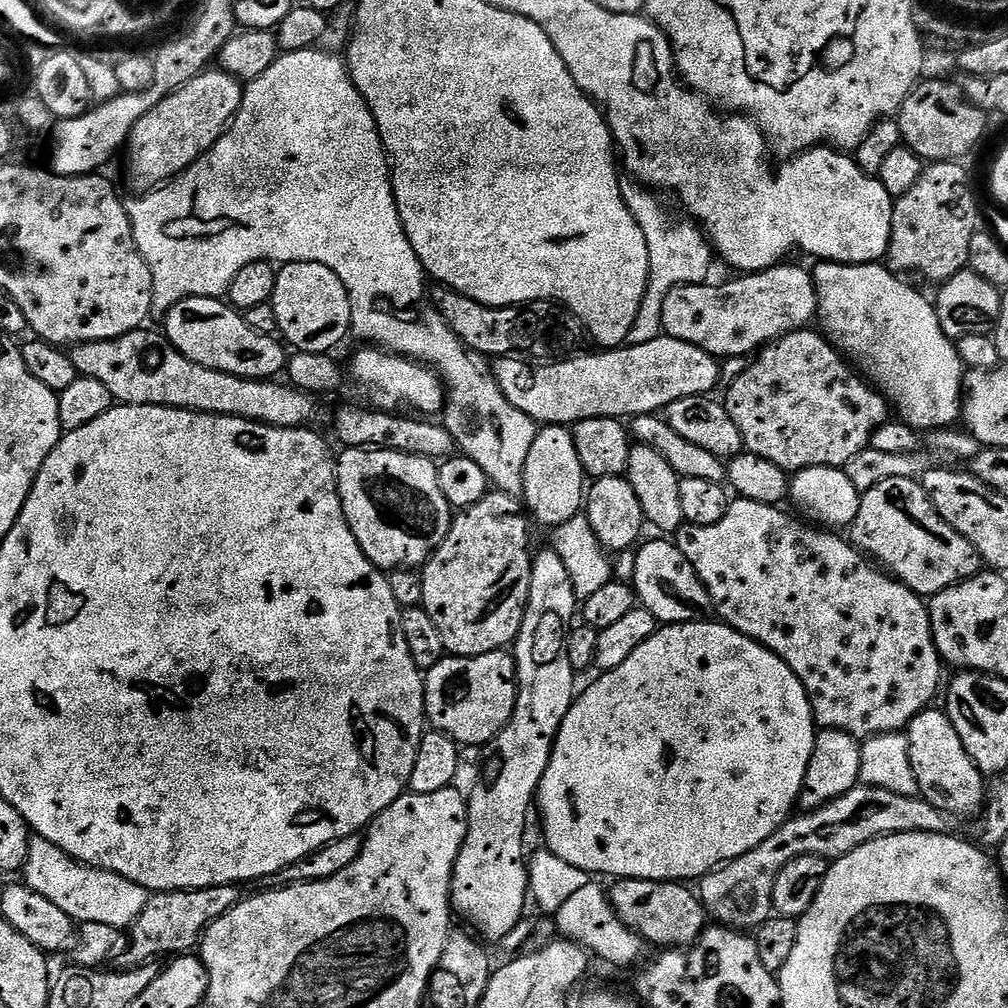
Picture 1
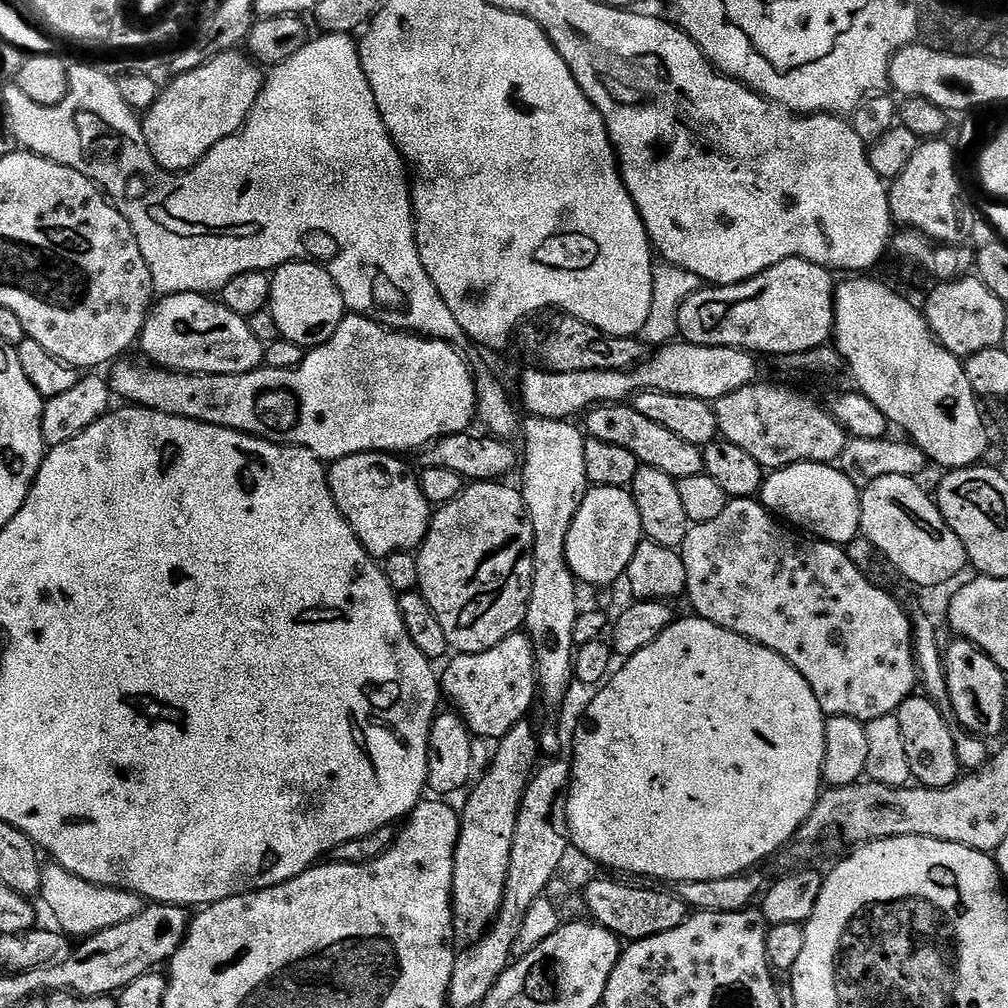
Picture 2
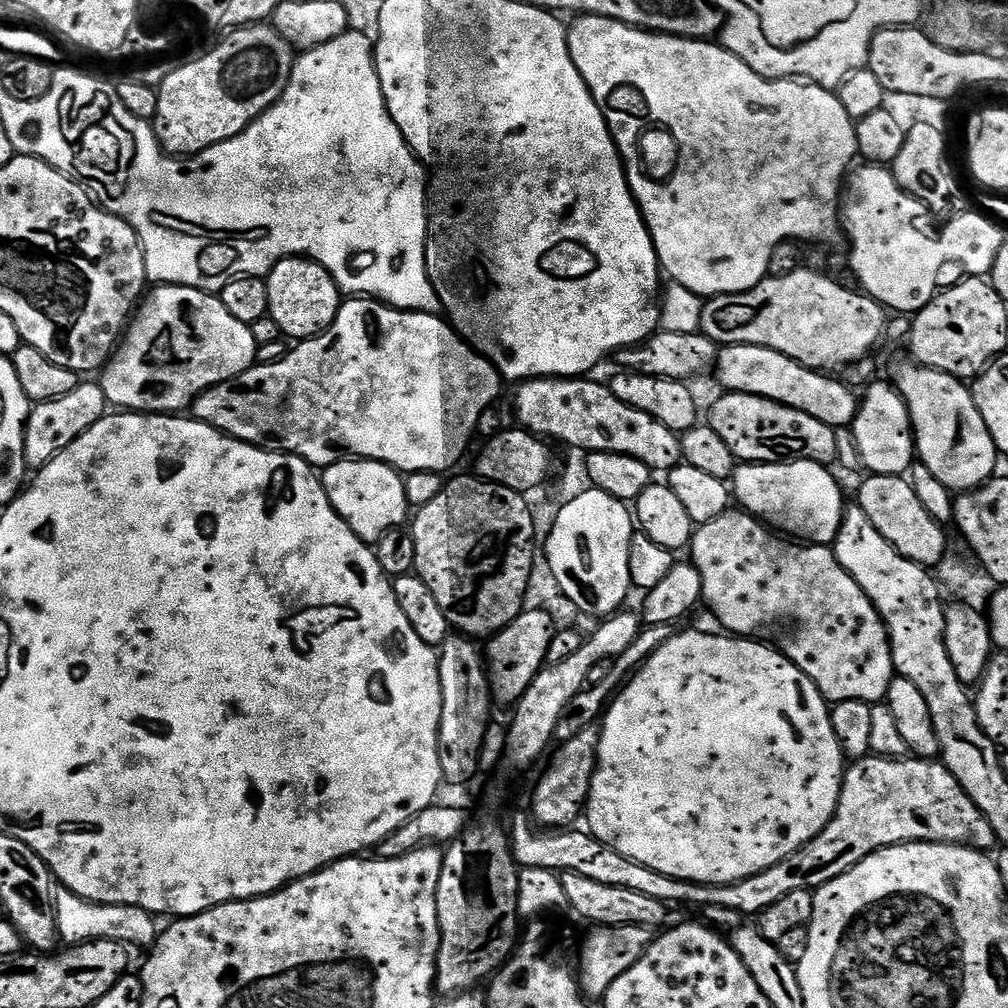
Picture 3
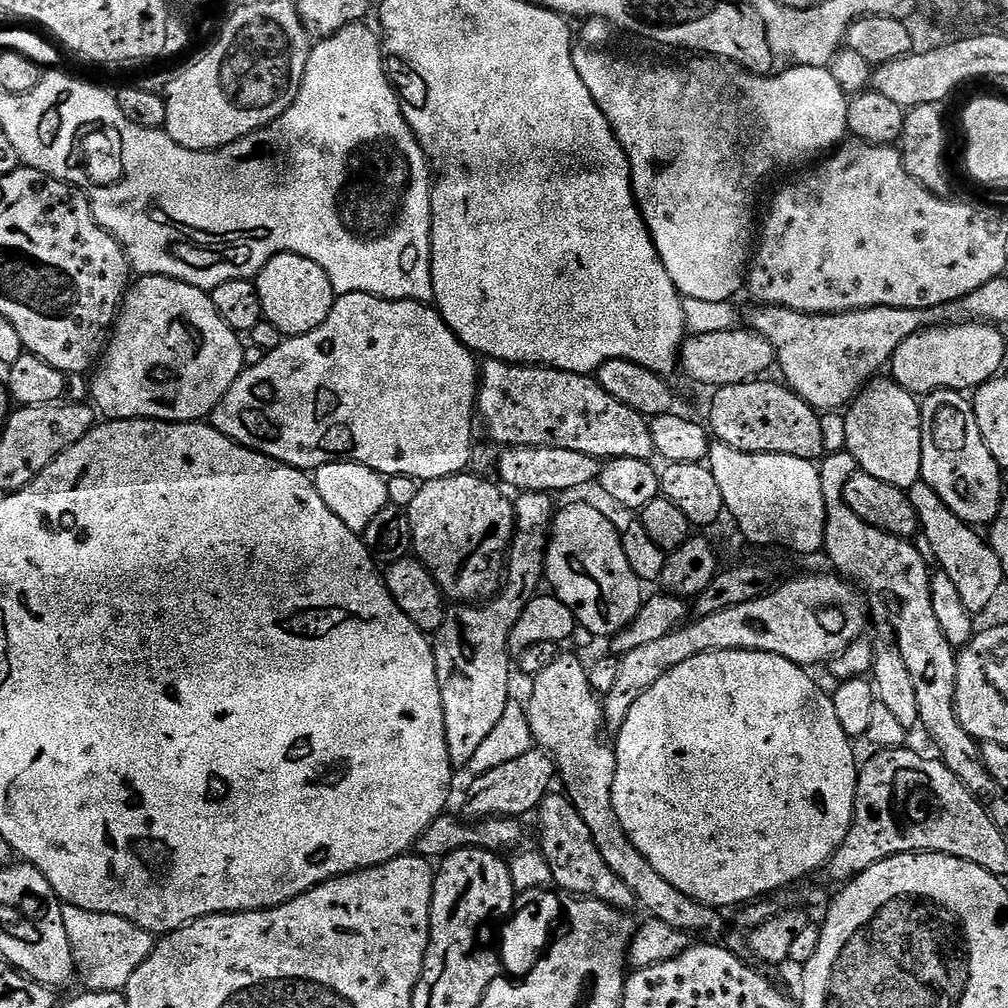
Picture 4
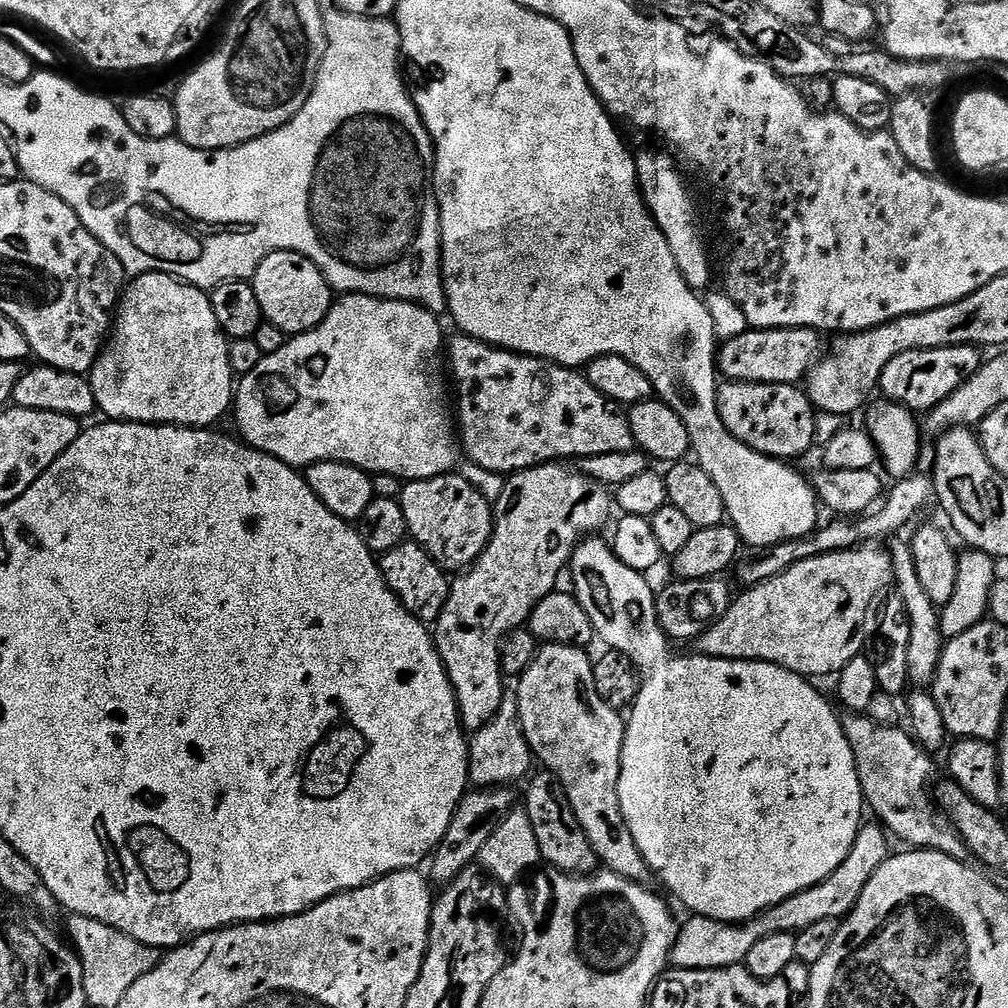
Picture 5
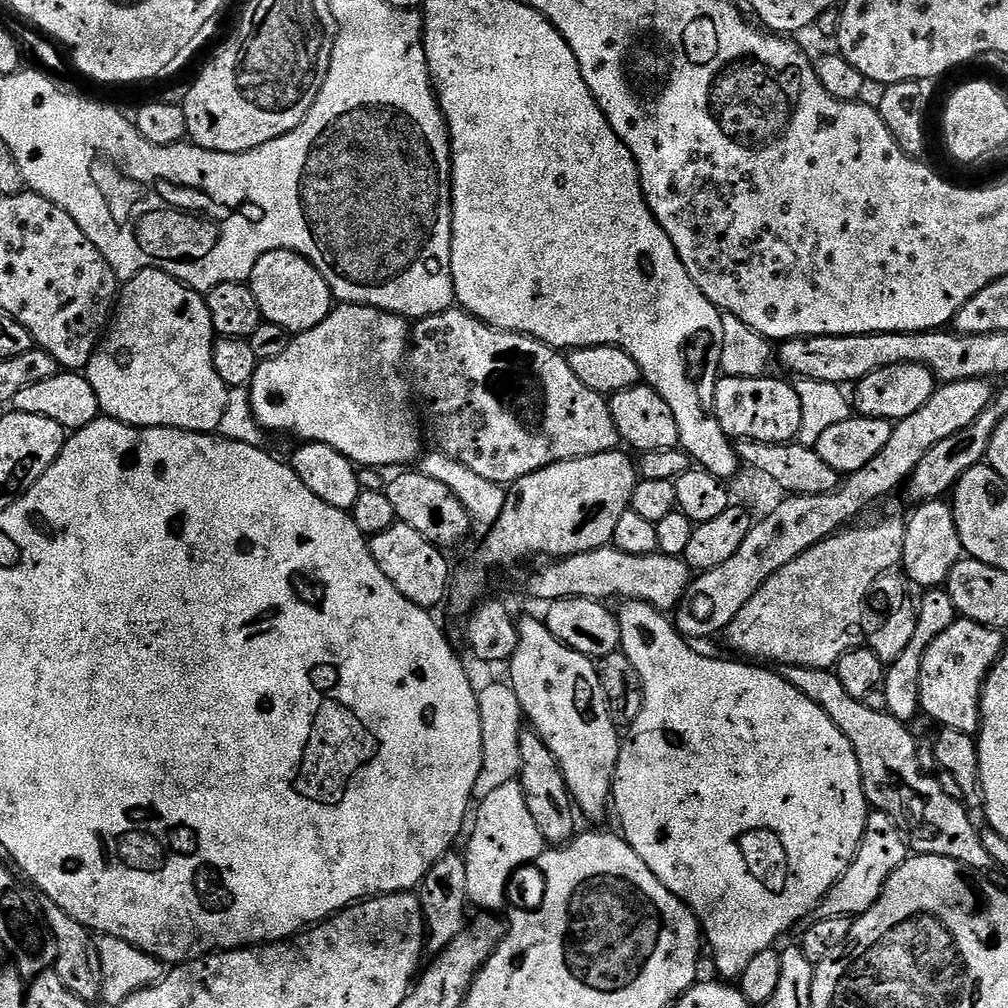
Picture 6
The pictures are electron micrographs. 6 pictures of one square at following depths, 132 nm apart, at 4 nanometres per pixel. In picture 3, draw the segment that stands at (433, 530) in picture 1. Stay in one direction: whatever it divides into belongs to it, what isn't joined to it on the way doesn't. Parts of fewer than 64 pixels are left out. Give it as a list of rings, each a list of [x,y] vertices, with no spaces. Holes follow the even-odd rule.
[[[341,458],[323,469],[322,479],[334,510],[360,540],[374,542],[409,519],[410,505],[404,489],[404,476],[383,460]]]

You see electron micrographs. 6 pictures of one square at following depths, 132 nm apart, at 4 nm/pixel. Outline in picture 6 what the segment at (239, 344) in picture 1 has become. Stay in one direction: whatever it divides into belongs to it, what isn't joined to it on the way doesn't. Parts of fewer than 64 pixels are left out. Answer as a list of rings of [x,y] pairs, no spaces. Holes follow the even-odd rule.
[[[143,268],[133,280],[127,281],[119,289],[110,323],[107,325],[106,331],[103,333],[102,339],[96,351],[93,352],[86,369],[90,386],[94,386],[94,394],[98,394],[101,413],[107,419],[128,424],[131,428],[177,428],[183,432],[215,433],[222,422],[222,410],[226,410],[226,398],[229,390],[222,382],[222,378],[218,378],[218,370],[214,370],[214,346],[217,339],[214,322],[210,322],[208,301],[201,293],[195,292],[194,289],[162,270]]]

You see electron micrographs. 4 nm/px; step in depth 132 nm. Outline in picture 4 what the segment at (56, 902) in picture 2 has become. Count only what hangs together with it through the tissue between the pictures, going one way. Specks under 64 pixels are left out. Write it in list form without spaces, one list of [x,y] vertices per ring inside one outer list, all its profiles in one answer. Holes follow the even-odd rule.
[[[64,904],[62,922],[66,922],[66,938],[70,938],[79,983],[84,983],[89,992],[124,992],[130,978],[134,978],[134,970],[150,958],[158,943],[153,933],[126,918],[82,910],[73,904]]]

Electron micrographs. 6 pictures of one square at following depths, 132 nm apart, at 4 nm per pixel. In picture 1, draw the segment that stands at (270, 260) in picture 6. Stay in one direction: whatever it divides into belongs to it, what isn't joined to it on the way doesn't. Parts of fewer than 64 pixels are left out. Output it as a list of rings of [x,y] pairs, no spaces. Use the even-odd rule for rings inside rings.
[[[318,262],[285,264],[276,273],[276,285],[271,301],[274,318],[278,318],[278,332],[297,352],[331,353],[352,330],[350,298],[342,278]]]

